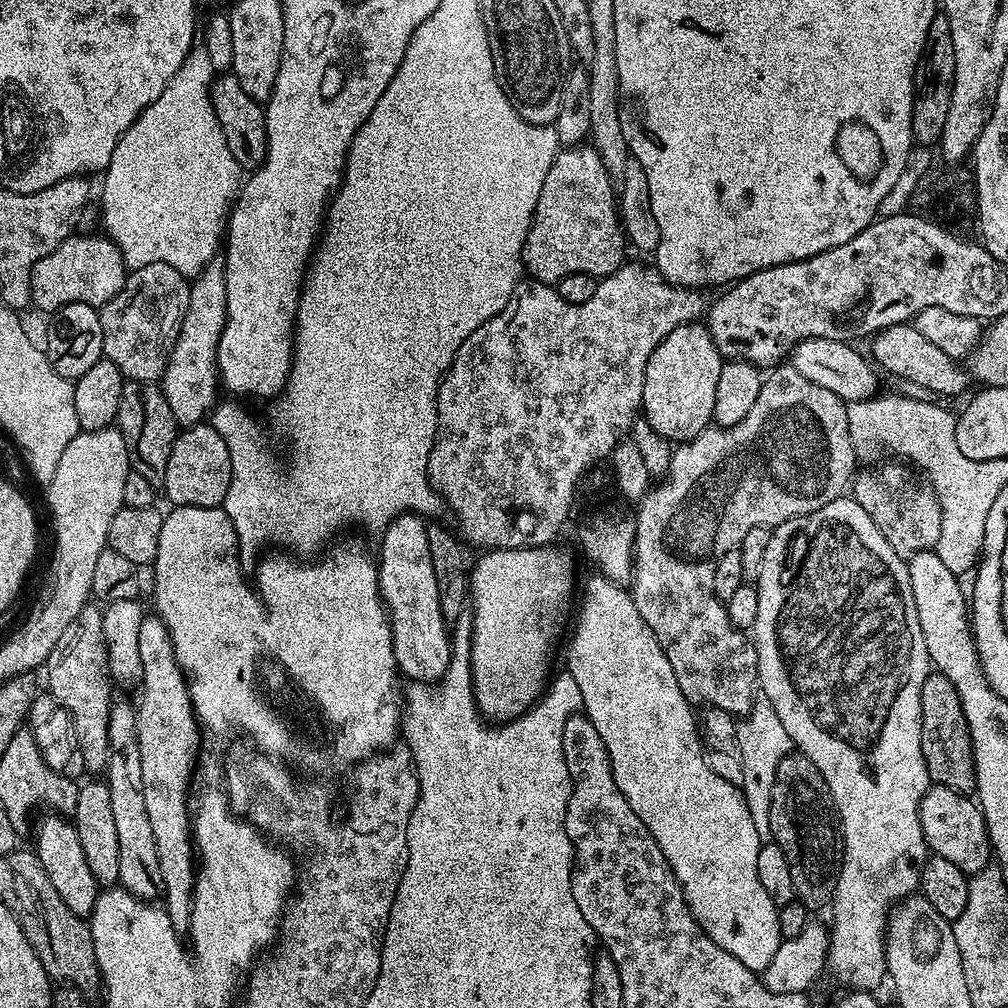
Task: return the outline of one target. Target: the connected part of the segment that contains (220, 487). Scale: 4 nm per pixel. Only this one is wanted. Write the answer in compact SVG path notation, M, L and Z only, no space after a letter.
M201 422L185 427L179 433L170 450L170 462L166 465L166 478L162 492L168 495L169 505L177 508L218 508L223 505L226 490L230 490L230 450L226 450L226 442L222 442L222 434L212 428L211 423Z

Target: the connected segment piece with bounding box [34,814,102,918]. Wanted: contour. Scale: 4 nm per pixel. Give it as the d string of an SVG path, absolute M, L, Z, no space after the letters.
M48 814L45 817L40 825L39 823L35 825L36 857L42 862L42 870L46 870L50 882L54 882L54 890L58 890L62 902L66 902L66 906L70 906L70 910L74 910L76 916L91 917L96 899L100 897L102 885L94 878L94 873L86 862L82 842L78 842L78 830L71 819L63 815Z

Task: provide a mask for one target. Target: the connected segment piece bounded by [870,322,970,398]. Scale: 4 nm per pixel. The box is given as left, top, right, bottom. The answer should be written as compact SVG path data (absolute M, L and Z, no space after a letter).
M915 323L895 324L889 328L883 328L881 332L875 333L871 337L872 356L877 369L889 372L892 376L897 376L900 380L905 380L908 384L917 384L920 388L925 388L928 393L936 398L944 398L940 396L960 396L967 390L970 385L970 376L966 371L963 363L957 362L950 354L942 354L942 350L938 350L938 346L934 346L934 342L929 342L923 334L918 334Z

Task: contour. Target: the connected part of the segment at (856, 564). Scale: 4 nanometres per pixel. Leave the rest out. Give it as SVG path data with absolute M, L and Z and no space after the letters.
M842 495L836 500L826 502L818 510L793 520L787 520L772 529L772 537L766 546L762 558L760 575L754 581L758 590L758 618L754 629L756 646L756 675L758 688L763 699L782 718L782 726L786 726L786 734L790 734L793 745L799 755L810 758L814 766L818 766L818 774L826 782L840 817L840 830L844 837L844 861L840 863L838 886L832 895L830 913L830 939L828 942L827 971L833 972L842 983L848 984L852 990L876 990L880 983L886 980L886 965L884 963L884 933L888 922L888 914L894 902L899 902L906 896L913 895L920 886L921 861L929 855L928 844L922 834L920 821L920 803L930 786L926 762L922 758L922 682L926 682L930 671L930 661L926 642L922 638L922 626L918 626L918 610L914 606L914 590L910 590L910 574L905 557L899 556L882 538L882 530L874 526L874 518L862 510L862 506L854 498Z

